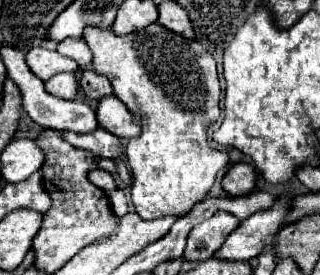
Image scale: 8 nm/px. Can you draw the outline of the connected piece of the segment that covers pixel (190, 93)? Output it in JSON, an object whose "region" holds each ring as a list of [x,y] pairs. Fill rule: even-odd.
{"region":[[[158,21],[118,37],[110,29],[84,29],[84,41],[94,55],[94,71],[106,75],[112,83],[114,95],[140,119],[142,133],[126,145],[126,159],[132,173],[132,203],[142,219],[158,219],[160,215],[184,215],[196,201],[204,199],[216,181],[216,173],[230,165],[226,151],[216,151],[208,145],[208,127],[220,117],[220,83],[216,75],[216,61],[208,47],[196,39],[186,39]]]}

